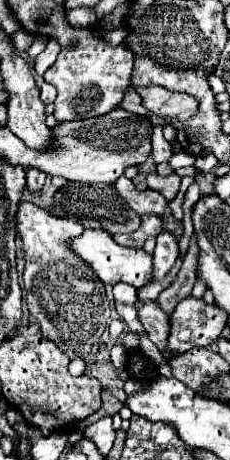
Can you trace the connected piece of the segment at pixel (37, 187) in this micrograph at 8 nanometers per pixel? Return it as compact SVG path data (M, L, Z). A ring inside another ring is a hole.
M29 168L29 170L27 170L27 188L29 188L31 192L41 192L41 188L43 188L43 184L45 184L45 178L47 178L45 172L41 172L41 170L37 170L37 168Z

